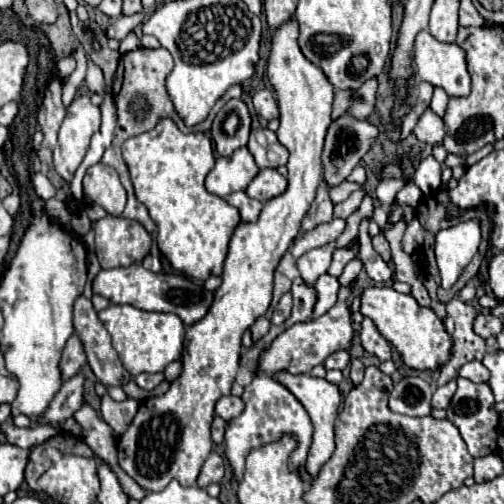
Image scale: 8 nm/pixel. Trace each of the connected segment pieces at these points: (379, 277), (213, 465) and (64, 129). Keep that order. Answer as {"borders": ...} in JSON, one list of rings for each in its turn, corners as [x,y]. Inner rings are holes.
{"borders":[[[[364,218],[362,224],[360,224],[360,234],[358,234],[358,238],[360,238],[360,254],[358,256],[360,256],[360,260],[362,260],[364,268],[366,268],[366,274],[376,284],[386,284],[386,282],[392,280],[392,270],[382,260],[382,256],[374,252],[370,236],[368,236],[368,224],[370,224],[368,218]]],[[[212,452],[212,454],[206,458],[206,462],[204,462],[202,470],[200,470],[198,486],[200,486],[200,488],[206,488],[206,486],[212,484],[212,482],[220,482],[222,476],[224,476],[224,462],[222,462],[222,458],[220,458],[216,452]]],[[[88,94],[74,98],[68,106],[66,118],[58,132],[58,146],[54,152],[54,168],[64,180],[72,180],[80,162],[84,160],[92,134],[100,128],[100,108]]]]}

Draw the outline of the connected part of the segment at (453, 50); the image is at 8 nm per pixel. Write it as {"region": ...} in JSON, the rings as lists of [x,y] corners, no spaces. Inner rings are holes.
{"region":[[[422,30],[414,40],[414,62],[420,80],[444,88],[448,96],[470,94],[466,54],[458,44],[440,44],[430,32]]]}

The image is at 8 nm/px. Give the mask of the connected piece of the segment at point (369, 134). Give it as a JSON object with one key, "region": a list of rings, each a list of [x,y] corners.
{"region":[[[348,114],[330,124],[322,152],[324,180],[328,180],[330,188],[346,182],[354,166],[368,152],[376,134],[376,126],[372,126],[368,120],[356,122]]]}

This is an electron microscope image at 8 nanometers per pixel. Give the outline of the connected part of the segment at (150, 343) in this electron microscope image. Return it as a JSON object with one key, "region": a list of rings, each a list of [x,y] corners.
{"region":[[[112,304],[98,312],[100,322],[112,338],[112,346],[118,352],[122,366],[132,374],[162,372],[170,362],[180,360],[184,348],[184,324],[176,314],[146,312],[128,304]]]}

